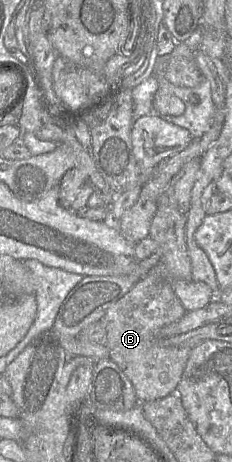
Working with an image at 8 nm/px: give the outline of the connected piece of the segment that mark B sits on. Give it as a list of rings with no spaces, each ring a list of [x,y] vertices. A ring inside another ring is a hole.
[[[201,158],[187,162],[172,178],[158,199],[149,236],[161,249],[159,262],[123,297],[113,303],[102,320],[106,328],[105,345],[109,358],[129,378],[138,403],[161,399],[176,392],[192,348],[165,347],[158,344],[159,330],[179,320],[186,310],[175,294],[174,280],[192,280],[191,261],[186,241],[187,213],[191,206],[192,188],[201,167]]]

